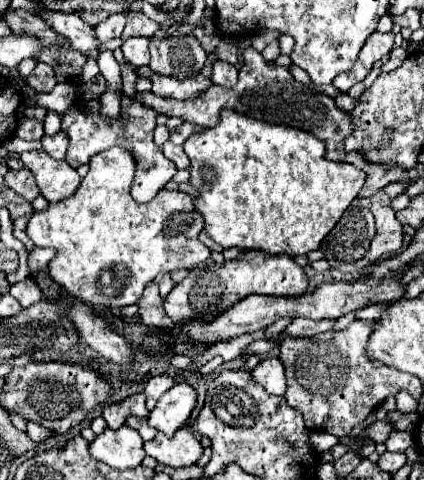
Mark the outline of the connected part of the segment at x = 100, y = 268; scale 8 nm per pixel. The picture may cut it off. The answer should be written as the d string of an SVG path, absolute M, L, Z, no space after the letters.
M108 148L90 160L90 172L84 176L82 184L74 196L52 202L44 212L34 212L26 234L36 246L52 246L56 250L54 260L48 264L50 278L60 284L70 296L76 296L92 306L122 308L136 304L142 290L162 272L174 272L178 268L196 268L210 258L210 250L198 240L200 230L204 230L202 214L194 210L192 198L180 190L164 188L146 204L138 204L130 196L130 184L134 178L134 158L124 148Z

